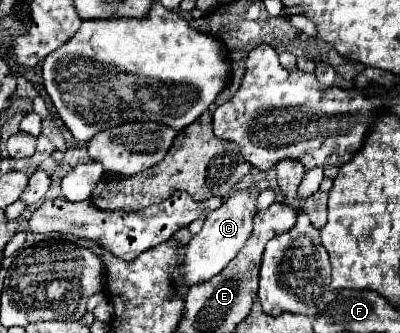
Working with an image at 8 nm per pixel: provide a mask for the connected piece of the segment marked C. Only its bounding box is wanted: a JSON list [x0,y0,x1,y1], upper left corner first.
[183,184,259,286]

